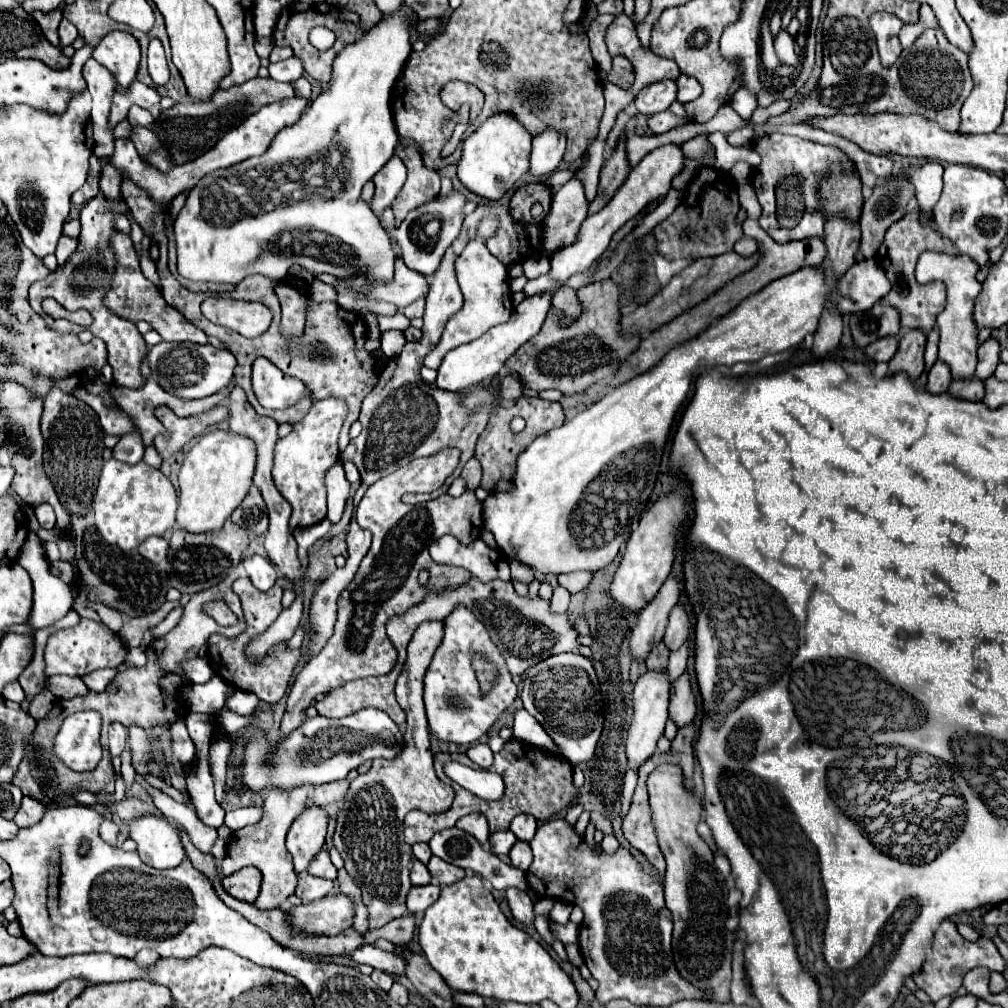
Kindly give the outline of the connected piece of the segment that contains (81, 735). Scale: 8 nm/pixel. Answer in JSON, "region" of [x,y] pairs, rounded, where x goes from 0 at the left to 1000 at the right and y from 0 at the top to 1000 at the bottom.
{"region":[[[73,707],[63,713],[60,727],[54,731],[54,749],[73,765],[91,765],[101,749],[99,741],[99,709],[97,707]]]}

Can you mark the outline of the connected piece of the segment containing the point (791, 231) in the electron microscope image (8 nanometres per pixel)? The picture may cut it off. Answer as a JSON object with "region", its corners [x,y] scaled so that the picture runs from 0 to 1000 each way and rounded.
{"region":[[[766,132],[756,138],[750,138],[746,146],[754,152],[756,162],[746,168],[744,182],[750,188],[752,199],[756,203],[756,213],[752,217],[754,225],[770,239],[794,239],[800,235],[817,233],[817,215],[812,205],[812,180],[823,160],[835,160],[839,166],[843,164],[837,150],[825,144],[813,144],[802,138],[794,138],[788,134],[774,134]]]}

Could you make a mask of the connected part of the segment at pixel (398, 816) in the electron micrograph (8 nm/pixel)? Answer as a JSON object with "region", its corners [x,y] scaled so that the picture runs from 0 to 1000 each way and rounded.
{"region":[[[423,616],[413,624],[405,640],[405,656],[393,678],[393,693],[401,703],[405,717],[401,745],[389,757],[381,753],[369,755],[369,763],[363,769],[355,769],[347,777],[341,791],[341,801],[335,807],[335,818],[329,836],[339,848],[345,868],[359,884],[367,922],[381,920],[389,912],[405,906],[403,888],[409,880],[405,872],[409,840],[399,830],[403,807],[411,803],[425,809],[440,807],[448,801],[452,791],[450,783],[437,775],[431,765],[431,747],[427,743],[427,725],[421,703],[421,670],[438,632],[440,620],[437,616]]]}

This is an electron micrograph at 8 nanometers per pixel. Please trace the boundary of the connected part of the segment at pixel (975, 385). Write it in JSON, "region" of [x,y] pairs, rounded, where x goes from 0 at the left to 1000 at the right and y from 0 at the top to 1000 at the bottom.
{"region":[[[964,376],[964,380],[944,378],[942,386],[940,386],[940,392],[948,394],[948,396],[956,396],[956,398],[974,398],[976,384],[974,384],[972,376]]]}

